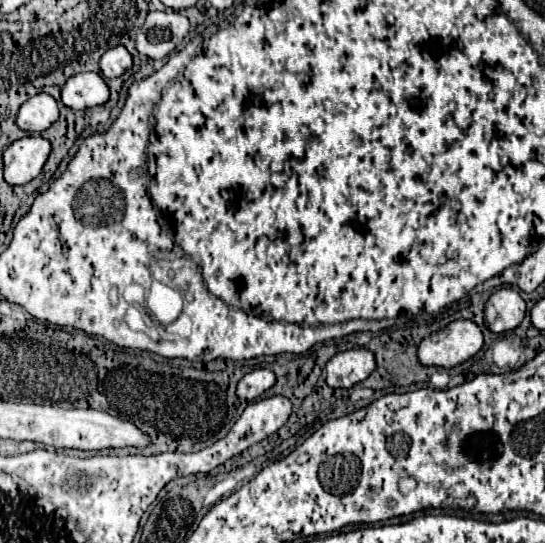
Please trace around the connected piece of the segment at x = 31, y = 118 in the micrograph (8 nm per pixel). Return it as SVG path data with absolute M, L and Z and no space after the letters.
M50 94L28 98L16 116L16 126L24 132L44 132L58 120L58 104Z

